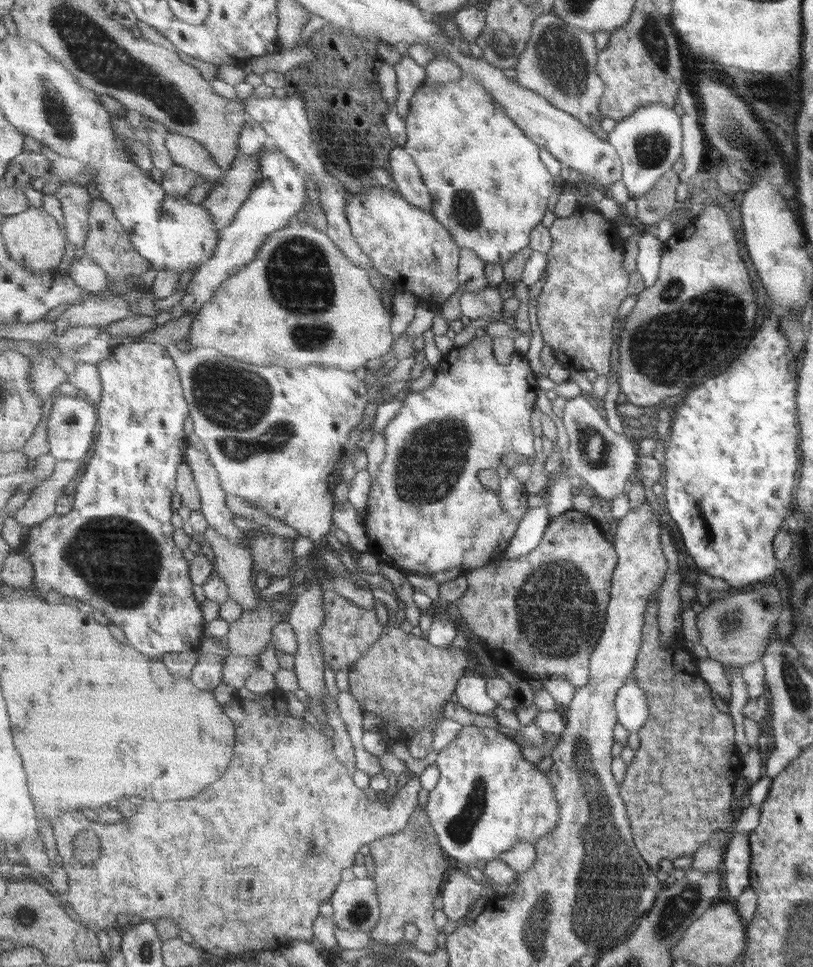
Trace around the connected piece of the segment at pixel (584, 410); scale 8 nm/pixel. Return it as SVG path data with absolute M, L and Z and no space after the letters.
M587 394L568 401L563 419L571 436L570 468L591 486L598 498L612 502L626 491L628 482L634 481L634 474L639 471L638 446L627 435L610 428L604 411Z

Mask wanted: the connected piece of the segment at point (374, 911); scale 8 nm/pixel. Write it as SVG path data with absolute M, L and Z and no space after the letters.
M372 877L342 881L332 898L332 902L336 909L336 914L333 918L335 923L343 929L348 929L352 932L358 932L359 930L372 932L374 928L379 926L379 922L383 918L379 884Z

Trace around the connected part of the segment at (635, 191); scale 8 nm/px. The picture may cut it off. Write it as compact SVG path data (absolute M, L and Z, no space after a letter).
M664 103L646 105L640 107L632 116L624 117L618 122L609 134L609 141L623 158L623 181L630 196L637 200L638 197L649 193L683 158L685 141L683 120L670 105Z

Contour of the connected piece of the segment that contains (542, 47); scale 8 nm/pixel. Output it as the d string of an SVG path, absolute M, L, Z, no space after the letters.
M547 12L536 20L531 44L516 68L518 82L522 87L540 93L558 108L571 112L584 124L597 127L603 118L602 104L607 95L607 85L599 74L600 54L595 34L564 22L556 12Z

